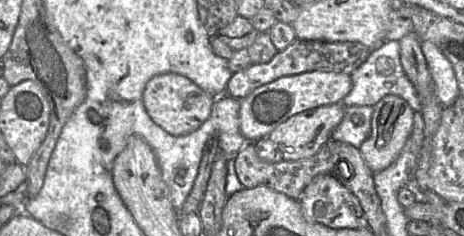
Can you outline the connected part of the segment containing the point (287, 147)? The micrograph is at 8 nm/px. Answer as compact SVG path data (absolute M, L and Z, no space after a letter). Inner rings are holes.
M341 102L297 113L279 124L267 137L279 146L285 161L311 157L332 139L332 132L343 119L344 108Z

